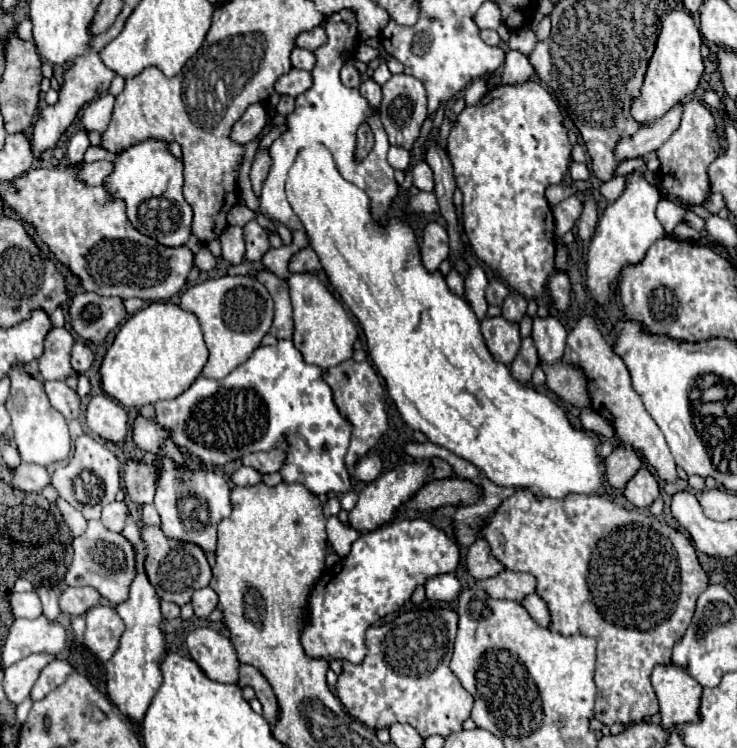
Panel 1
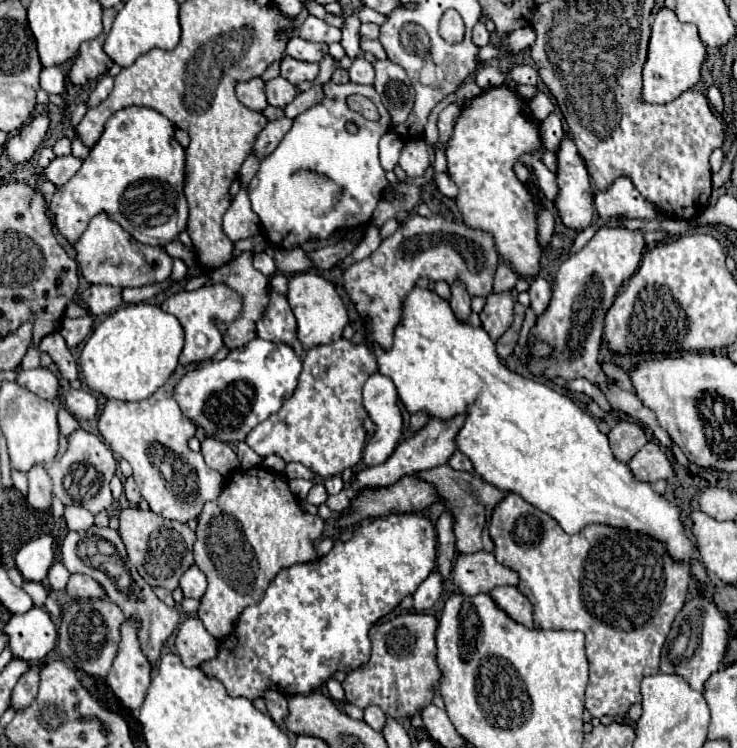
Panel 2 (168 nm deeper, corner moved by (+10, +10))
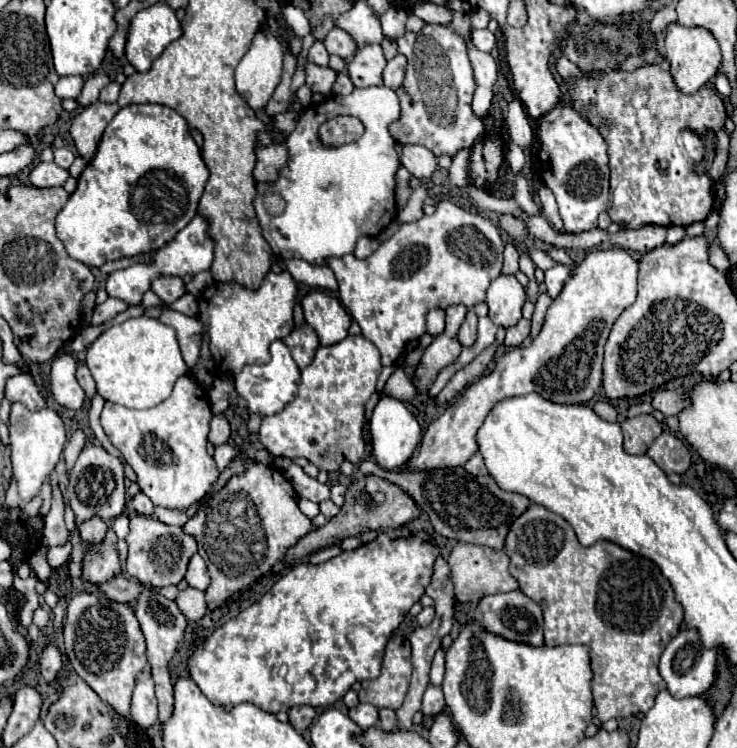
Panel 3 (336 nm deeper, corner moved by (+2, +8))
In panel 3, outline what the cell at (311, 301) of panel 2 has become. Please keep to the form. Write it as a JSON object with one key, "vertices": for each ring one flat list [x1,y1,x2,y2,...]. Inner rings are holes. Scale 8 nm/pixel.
{"vertices":[[312,290,302,298,304,320,316,330,320,344,338,344,348,336,352,324,350,314,336,296,326,290]]}

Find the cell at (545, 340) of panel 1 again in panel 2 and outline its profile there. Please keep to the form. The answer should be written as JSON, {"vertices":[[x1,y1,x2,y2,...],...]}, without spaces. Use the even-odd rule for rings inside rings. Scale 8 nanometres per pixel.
{"vertices":[[536,276,532,278,532,284,530,284,530,300,532,300,532,308,536,314,542,314,550,302,550,296,552,296,552,288,550,288,550,282,542,276]]}

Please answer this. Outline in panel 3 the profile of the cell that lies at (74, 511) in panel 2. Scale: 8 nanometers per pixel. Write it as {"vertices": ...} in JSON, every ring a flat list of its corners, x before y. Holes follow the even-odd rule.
{"vertices":[[94,516,80,524,80,538,84,542,102,542,106,530,108,530,108,524,104,520,98,520,98,516]]}

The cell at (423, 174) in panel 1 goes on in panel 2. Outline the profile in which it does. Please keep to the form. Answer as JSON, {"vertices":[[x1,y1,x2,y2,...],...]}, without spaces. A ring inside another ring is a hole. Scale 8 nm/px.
{"vertices":[[410,140,404,144,400,154,400,168,408,174,408,178,422,176,430,166,430,154,424,140]]}

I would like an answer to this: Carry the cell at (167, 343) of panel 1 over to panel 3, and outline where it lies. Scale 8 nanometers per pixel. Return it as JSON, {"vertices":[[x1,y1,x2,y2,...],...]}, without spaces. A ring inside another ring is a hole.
{"vertices":[[148,316,130,318,104,330,86,350,86,366,102,398,126,408,152,408,160,404,170,396,174,382,190,370,182,358,176,330]]}

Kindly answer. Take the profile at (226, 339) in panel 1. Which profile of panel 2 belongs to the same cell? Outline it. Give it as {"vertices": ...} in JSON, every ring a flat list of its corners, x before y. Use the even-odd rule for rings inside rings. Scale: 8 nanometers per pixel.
{"vertices":[[224,284,202,286,196,292,176,292,170,298,166,298,160,308,168,314,174,314,184,330,184,348,180,354,180,364,186,366,192,362,212,358,224,346,222,332,214,326,214,318,218,318,220,322,232,322,240,314,240,306,240,296]]}

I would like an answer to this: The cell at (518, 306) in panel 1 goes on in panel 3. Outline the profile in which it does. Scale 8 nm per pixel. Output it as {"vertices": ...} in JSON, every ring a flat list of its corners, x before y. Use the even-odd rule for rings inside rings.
{"vertices":[[506,242,502,274,516,274,516,272,518,272,518,250,514,248,514,244,512,244,512,242]]}

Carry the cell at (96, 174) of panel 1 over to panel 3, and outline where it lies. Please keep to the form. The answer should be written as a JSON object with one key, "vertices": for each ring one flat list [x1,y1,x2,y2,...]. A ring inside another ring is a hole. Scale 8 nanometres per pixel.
{"vertices":[[40,162,32,172,30,172,30,182,38,188,50,188,50,186,62,186,66,178,70,176,68,170,60,168,58,164,50,162]]}

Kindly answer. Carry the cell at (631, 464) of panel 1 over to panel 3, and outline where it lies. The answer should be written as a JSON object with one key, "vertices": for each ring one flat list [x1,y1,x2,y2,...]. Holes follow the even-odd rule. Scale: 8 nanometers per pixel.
{"vertices":[[652,414,626,418,622,422,624,450,628,454,646,454,648,446,664,432,662,424]]}

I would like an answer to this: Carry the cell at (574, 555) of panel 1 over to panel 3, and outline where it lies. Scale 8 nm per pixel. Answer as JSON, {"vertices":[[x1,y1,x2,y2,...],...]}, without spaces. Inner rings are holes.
{"vertices":[[530,504,526,512,512,522,504,542,504,550,510,558,510,574,518,580,520,590,542,606,544,638,548,646,590,646,594,672,592,692,597,710,596,717,600,718,601,725,610,718,618,720,648,712,650,704,654,704,654,692,666,688,666,682,658,672,658,662,666,644,680,632,680,624,684,620,682,604,676,602,674,610,674,590,652,560,608,540,598,540,592,546,582,546,572,526,562,516,548,512,546,520,546,512,548,510,544,506]]}

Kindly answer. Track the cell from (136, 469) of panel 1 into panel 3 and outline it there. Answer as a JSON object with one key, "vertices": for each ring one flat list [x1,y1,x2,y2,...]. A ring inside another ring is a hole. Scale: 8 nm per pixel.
{"vertices":[[138,492,132,500,130,500,132,508,138,512,138,514,144,514,144,516,150,516,152,510,154,510,154,504,150,502,150,498,144,494,144,492]]}

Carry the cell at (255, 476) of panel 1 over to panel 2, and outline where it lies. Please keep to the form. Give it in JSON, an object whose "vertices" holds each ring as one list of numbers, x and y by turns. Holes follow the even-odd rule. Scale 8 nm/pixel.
{"vertices":[[244,440,238,442,238,446,236,446,236,454,238,454,238,460,240,460,240,464,242,464,244,470,262,464,262,458,260,458,258,454,254,454,254,450,250,450,250,446,246,446]]}

